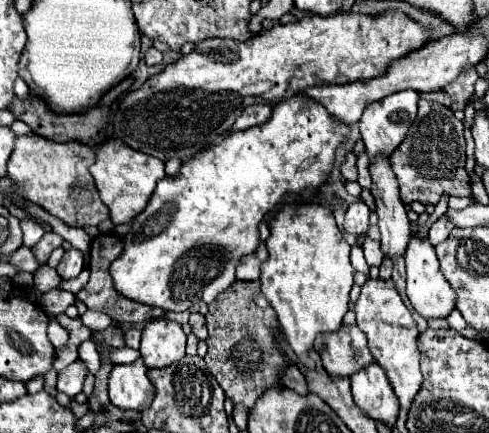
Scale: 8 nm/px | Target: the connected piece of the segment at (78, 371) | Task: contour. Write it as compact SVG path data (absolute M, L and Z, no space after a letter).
M76 359L72 365L68 365L66 369L62 369L58 373L58 391L64 391L68 397L74 397L82 391L82 383L86 379L88 367L84 361Z

